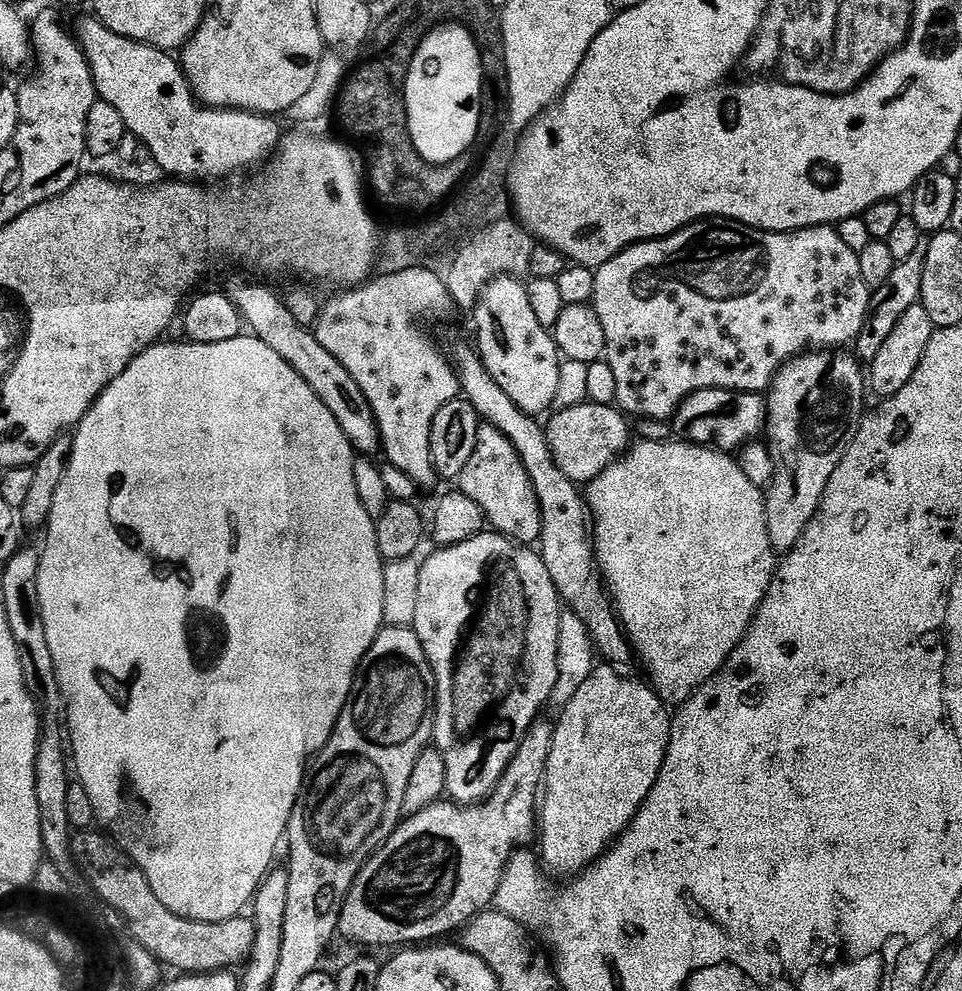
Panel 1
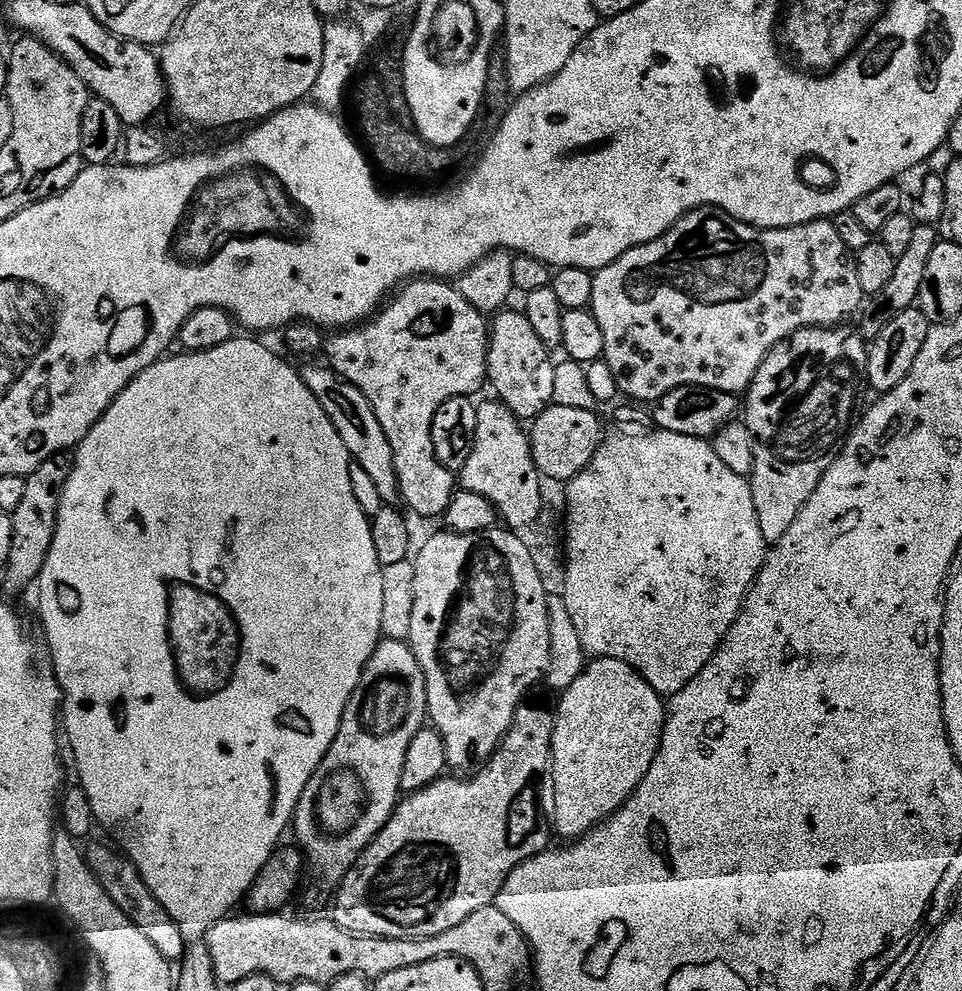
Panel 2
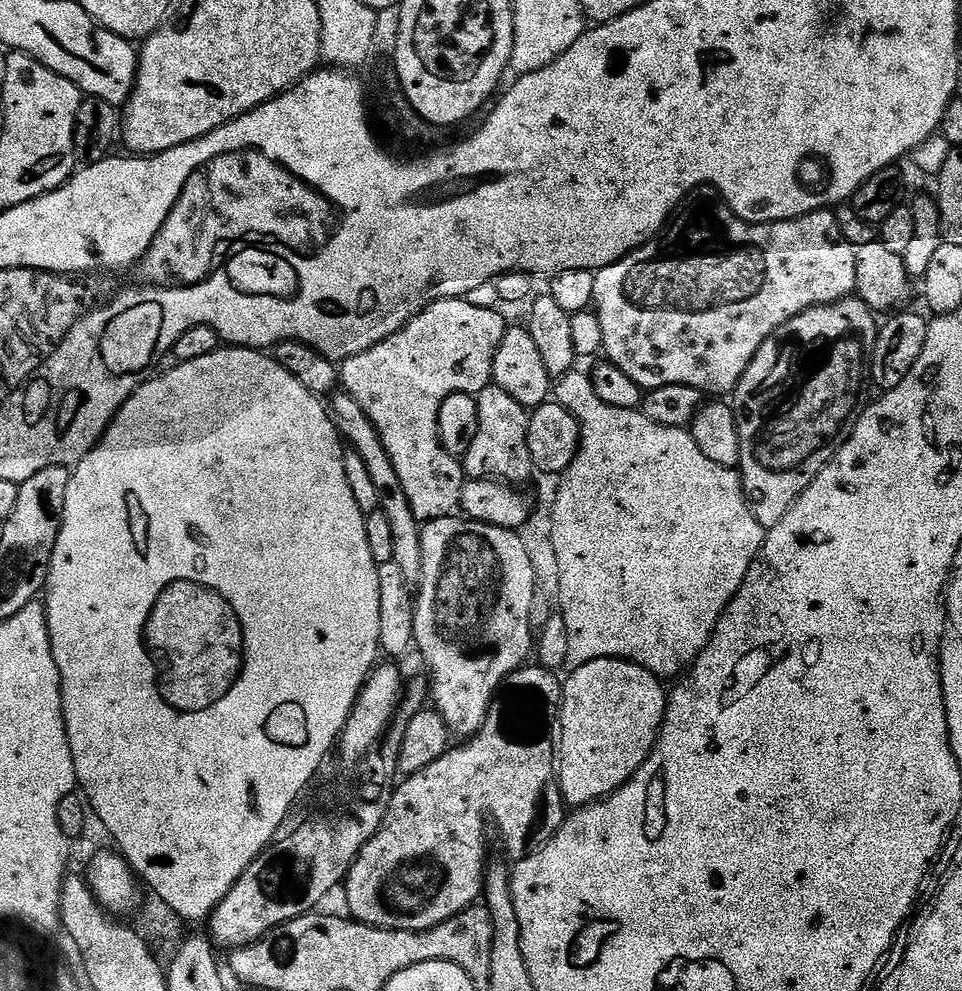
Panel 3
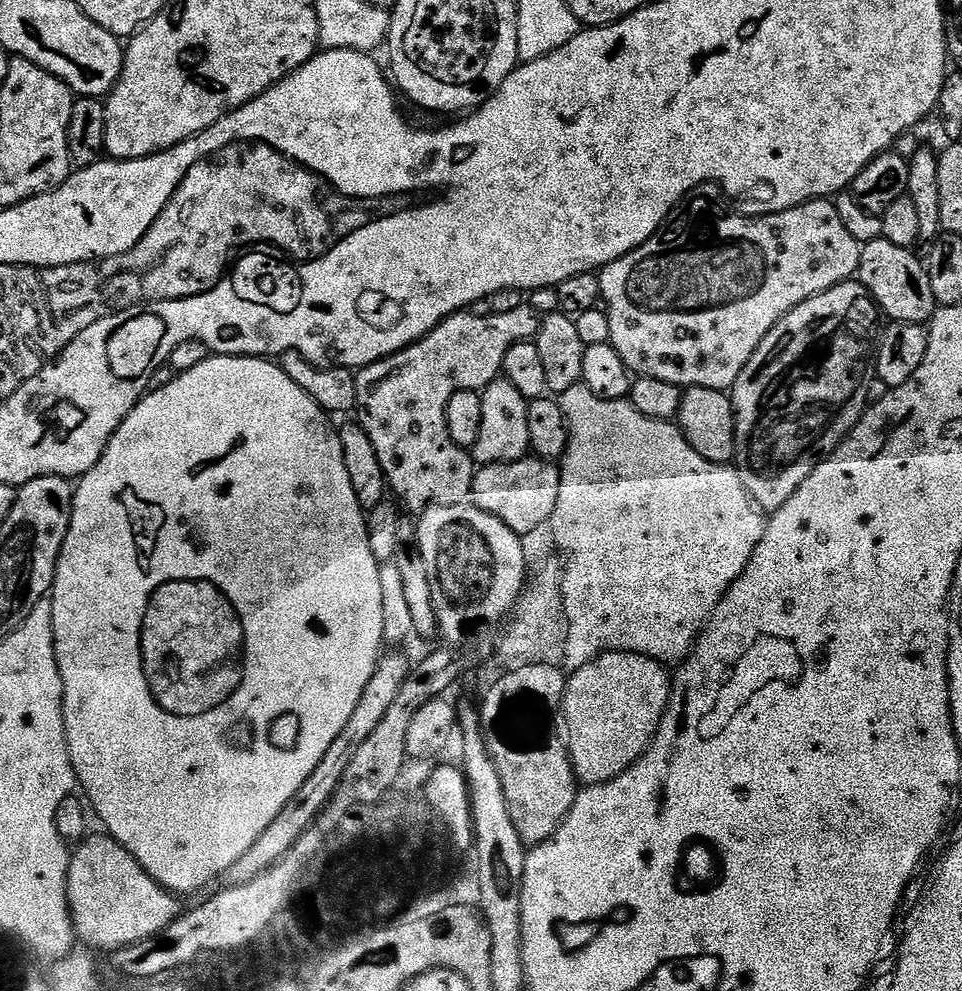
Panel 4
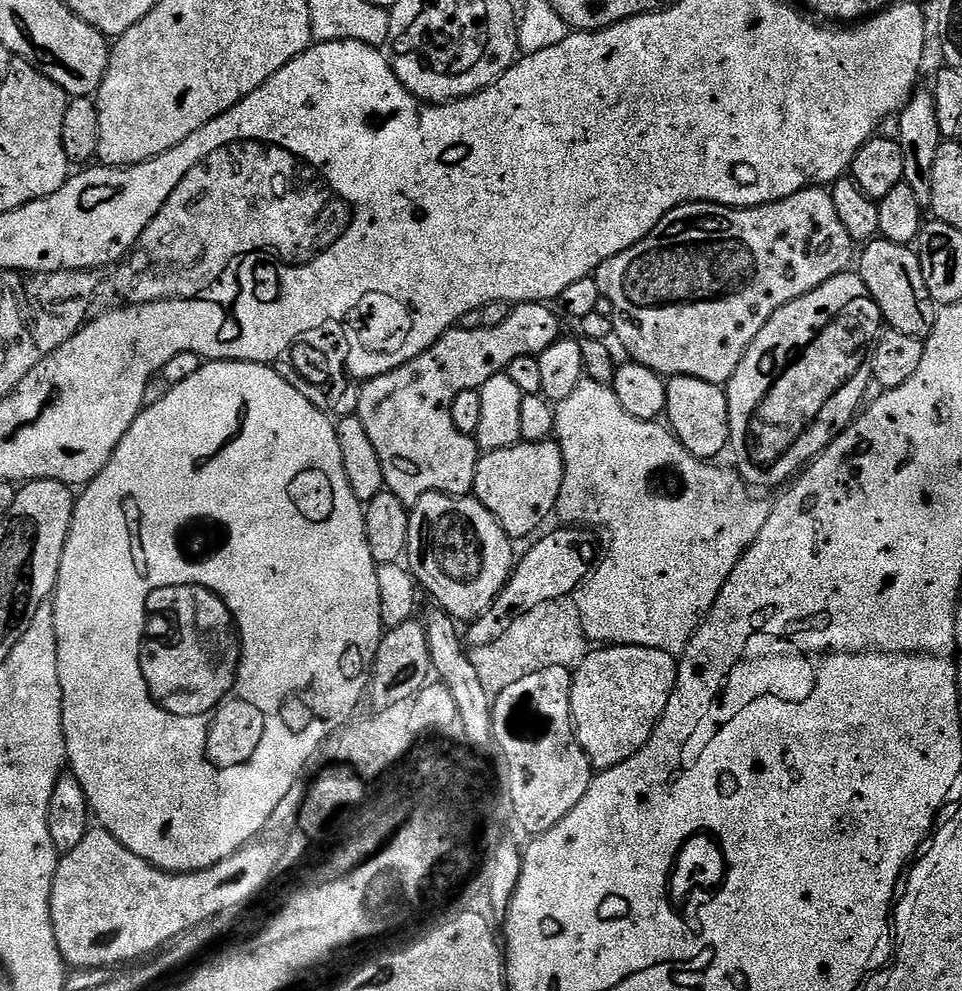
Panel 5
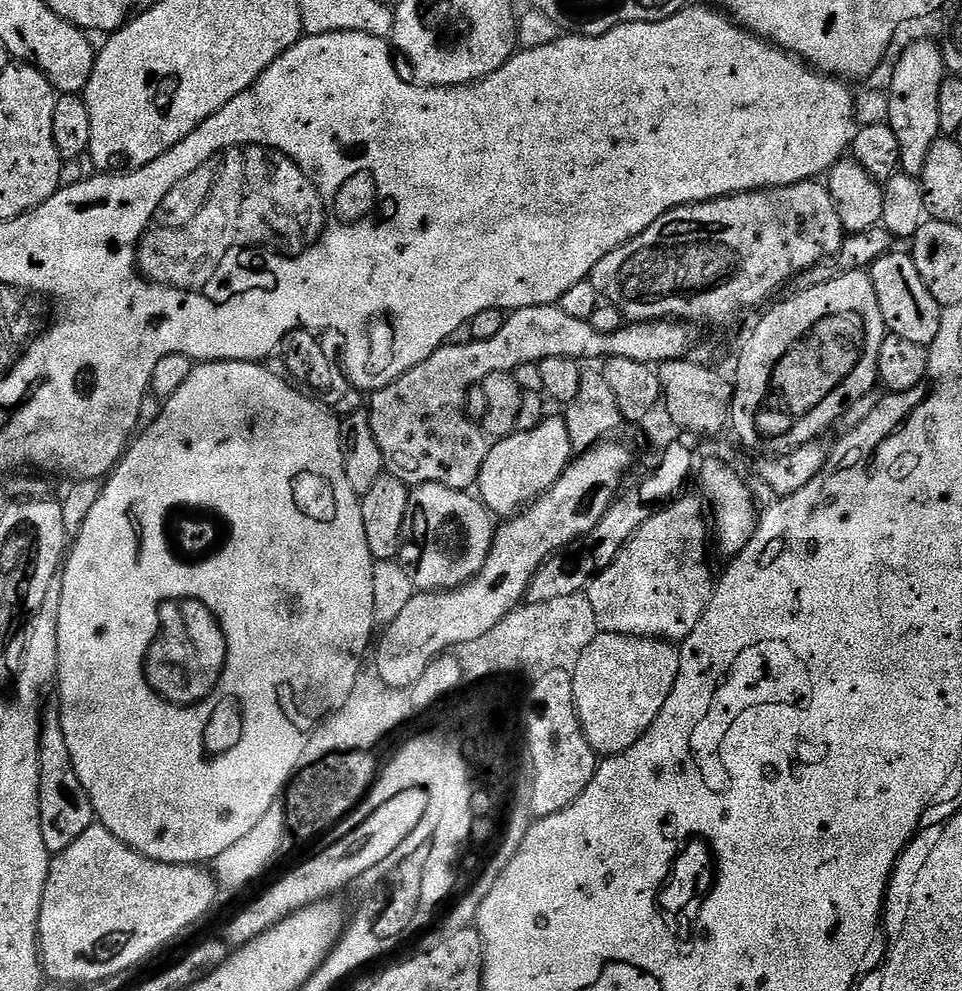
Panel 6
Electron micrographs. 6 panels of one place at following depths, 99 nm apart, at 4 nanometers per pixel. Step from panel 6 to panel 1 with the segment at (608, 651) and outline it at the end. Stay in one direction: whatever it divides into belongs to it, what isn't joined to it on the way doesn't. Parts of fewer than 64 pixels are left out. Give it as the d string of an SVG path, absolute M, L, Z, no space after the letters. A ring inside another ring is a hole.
M600 666L589 674L586 682L562 708L560 725L557 723L552 733L552 749L544 771L542 803L538 808L538 860L553 877L575 877L595 864L620 839L646 802L650 790L654 790L654 782L658 782L668 744L672 740L673 717L669 705L647 683L627 680L611 672L616 670L608 668Z

